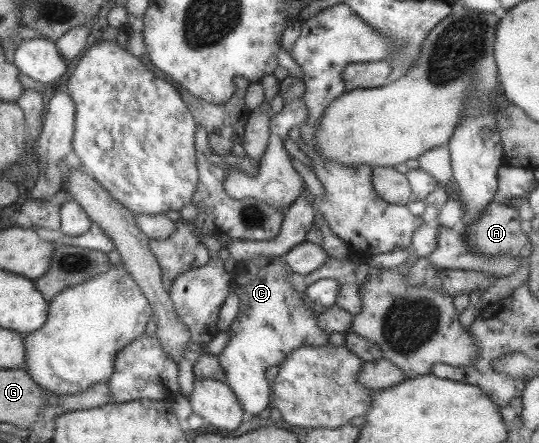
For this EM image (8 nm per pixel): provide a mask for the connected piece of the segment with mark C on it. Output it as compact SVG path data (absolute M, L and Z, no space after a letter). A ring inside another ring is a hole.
M259 255L251 261L237 263L232 271L230 291L239 298L239 308L227 330L229 342L216 356L223 368L225 383L245 413L257 415L271 406L271 389L264 376L266 367L278 366L289 352L301 346L328 344L329 334L317 325L318 313L301 302L299 294L285 278L285 270L283 257Z

